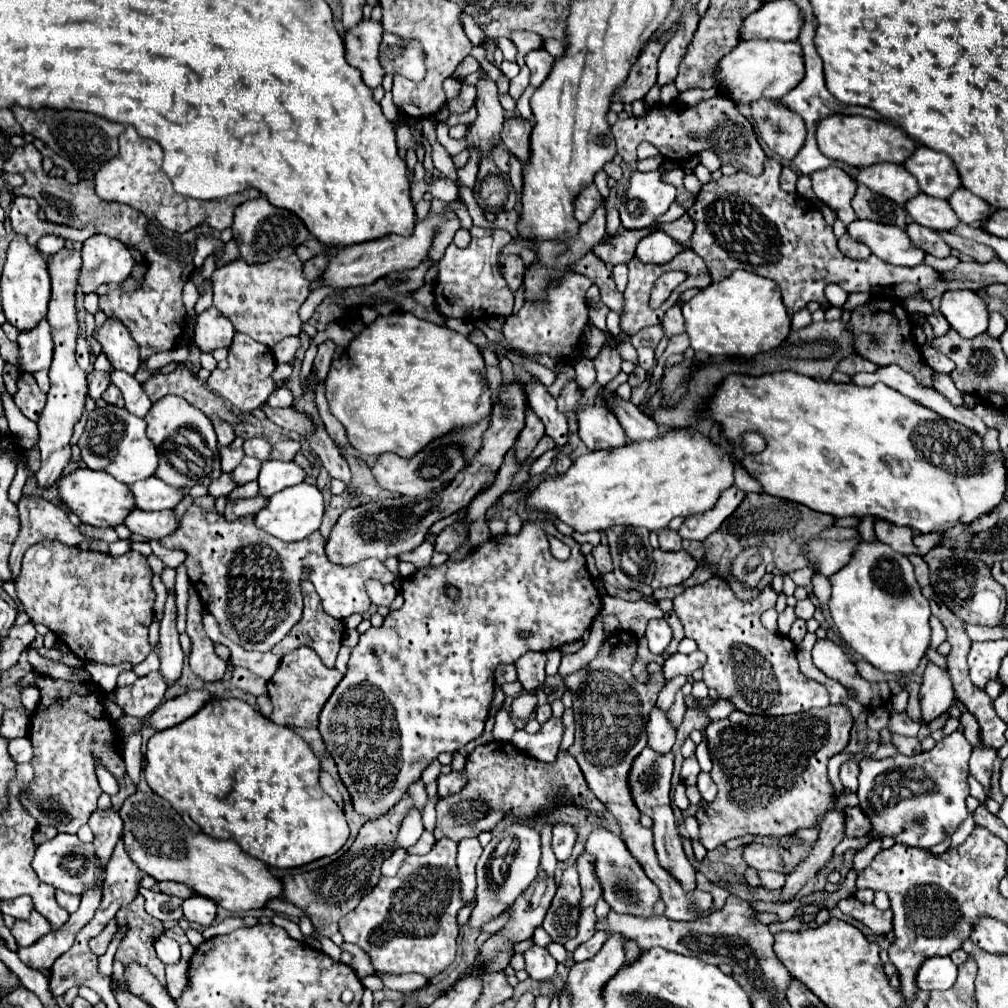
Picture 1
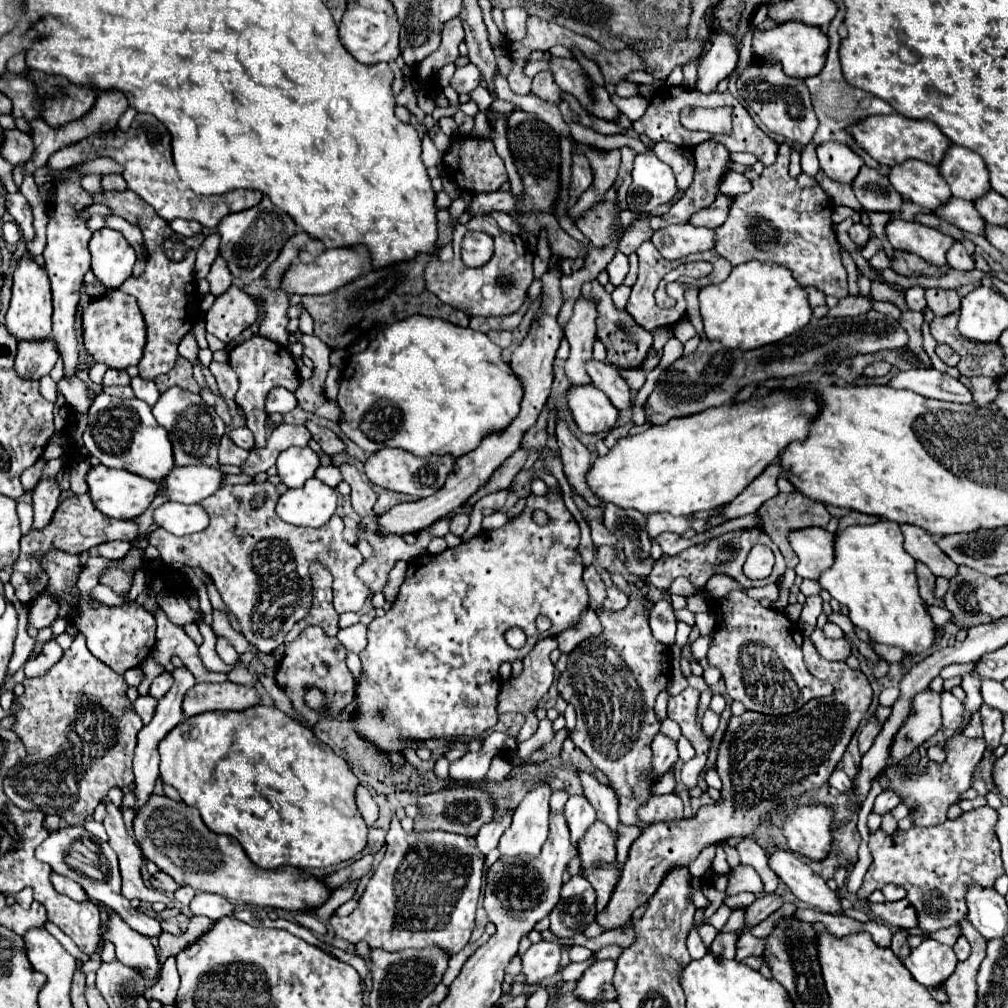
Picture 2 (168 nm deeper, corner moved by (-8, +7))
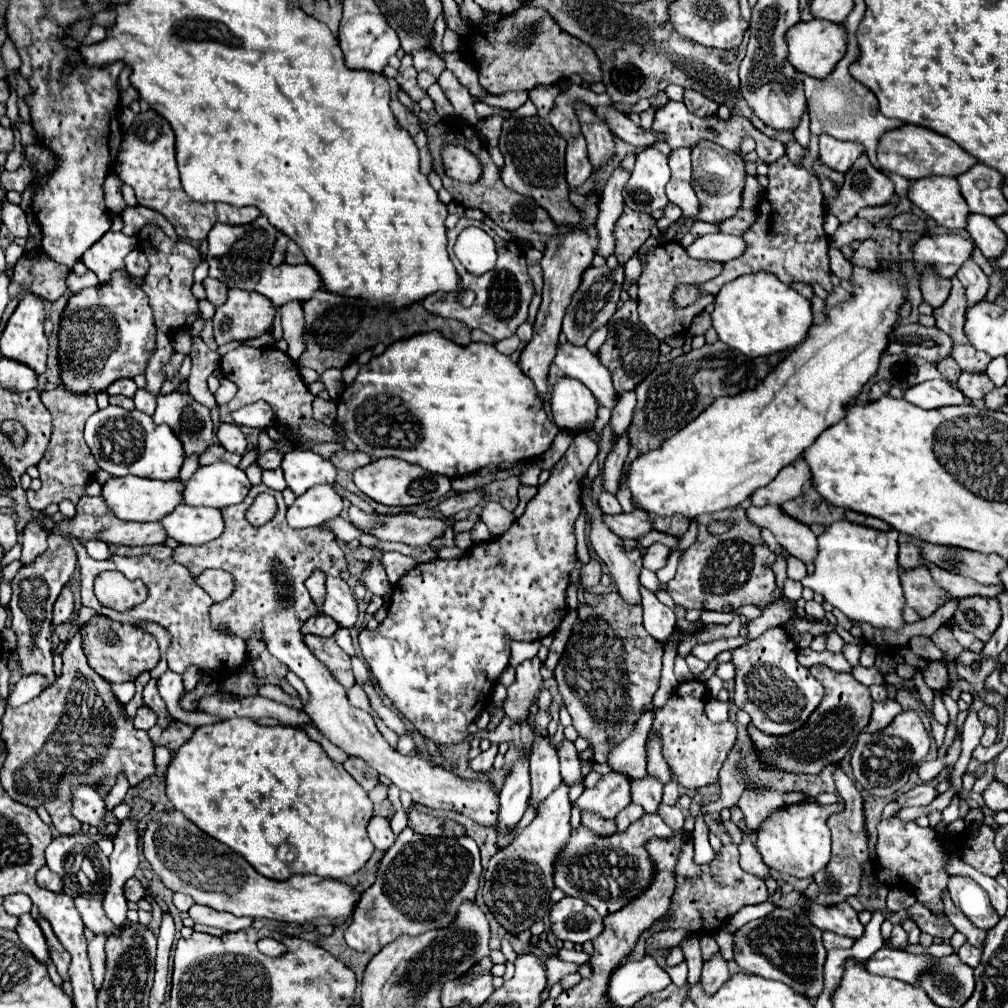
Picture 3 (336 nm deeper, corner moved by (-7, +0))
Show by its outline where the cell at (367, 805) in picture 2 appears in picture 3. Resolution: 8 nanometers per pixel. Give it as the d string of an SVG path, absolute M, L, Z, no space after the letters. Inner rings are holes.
M374 816L368 824L368 836L372 840L372 844L378 848L378 850L388 850L394 842L396 842L396 834L392 832L390 824L386 818L380 818L380 816Z

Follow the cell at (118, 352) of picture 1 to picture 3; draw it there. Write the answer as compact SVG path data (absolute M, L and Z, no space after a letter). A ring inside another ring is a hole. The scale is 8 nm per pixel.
M126 270L116 272L116 276L112 276L112 284L100 284L96 288L84 288L70 294L58 330L58 366L64 390L72 394L104 392L118 378L134 378L136 374L144 374L152 348L156 348L154 344L156 326L152 308L148 306L148 296L144 290L140 290L140 286L130 282L130 274Z

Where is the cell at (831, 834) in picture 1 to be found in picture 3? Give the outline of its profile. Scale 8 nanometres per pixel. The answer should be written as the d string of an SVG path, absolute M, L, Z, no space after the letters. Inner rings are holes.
M716 954L708 962L704 962L700 984L702 984L704 990L708 990L708 994L712 994L720 988L720 984L724 984L724 980L728 980L726 960L722 958L722 954Z

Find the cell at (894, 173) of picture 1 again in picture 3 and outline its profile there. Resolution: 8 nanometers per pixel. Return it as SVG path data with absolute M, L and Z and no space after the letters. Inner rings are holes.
M930 176L912 182L908 192L910 202L950 230L966 230L970 208L958 188L956 178Z

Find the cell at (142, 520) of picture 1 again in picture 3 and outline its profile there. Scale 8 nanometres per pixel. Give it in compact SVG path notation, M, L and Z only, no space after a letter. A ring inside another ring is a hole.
M180 504L176 512L160 520L170 538L180 544L206 544L224 530L222 512L218 508Z

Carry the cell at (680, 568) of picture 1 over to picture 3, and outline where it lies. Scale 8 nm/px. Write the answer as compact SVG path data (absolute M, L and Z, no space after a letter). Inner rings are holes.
M732 506L718 514L706 514L706 518L694 518L698 522L696 542L682 552L676 576L668 582L668 594L676 604L686 610L714 610L714 612L734 612L746 604L764 608L772 600L776 588L772 564L776 560L774 552L766 546L760 536L760 528L752 524L746 516L746 508ZM712 520L732 520L734 526L722 536L712 536L706 526Z

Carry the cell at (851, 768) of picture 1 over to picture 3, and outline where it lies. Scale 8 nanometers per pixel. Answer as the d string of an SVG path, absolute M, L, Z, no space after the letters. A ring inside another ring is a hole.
M886 698L884 702L874 702L874 712L872 712L872 720L868 724L868 732L878 732L882 728L886 728L896 714L902 712L902 706L896 700Z

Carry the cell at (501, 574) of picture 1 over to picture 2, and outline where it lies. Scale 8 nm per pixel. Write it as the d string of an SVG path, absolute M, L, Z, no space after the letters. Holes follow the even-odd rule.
M549 491L547 497L537 497L537 495L529 495L527 497L527 505L523 509L523 513L511 521L507 521L503 527L493 529L493 531L481 531L479 535L475 535L471 541L461 543L459 547L453 549L445 549L439 555L423 555L423 557L415 557L409 561L409 569L405 575L405 581L399 589L399 595L393 603L393 607L385 613L383 619L373 619L367 627L367 647L359 653L361 657L361 665L363 665L363 673L357 677L355 681L355 701L357 701L357 709L349 719L351 729L367 743L373 743L381 753L385 753L395 769L401 769L401 761L405 759L405 749L411 749L411 741L427 741L427 739L443 739L443 737L457 737L457 735L469 735L469 737L479 737L483 731L493 729L495 723L499 721L499 713L497 713L497 693L501 689L501 677L499 677L499 665L503 661L515 661L515 659L523 659L537 641L541 641L543 637L557 637L561 631L571 629L573 625L577 625L577 621L581 619L581 613L589 607L589 591L587 585L583 581L583 559L577 551L579 547L579 525L575 521L575 517L567 511L559 491ZM535 509L543 509L549 515L549 525L541 527L535 521L531 521L531 513ZM537 615L547 615L553 623L553 627L547 633L539 633L535 627L535 617ZM509 627L521 627L527 633L527 643L521 649L511 649L503 635Z

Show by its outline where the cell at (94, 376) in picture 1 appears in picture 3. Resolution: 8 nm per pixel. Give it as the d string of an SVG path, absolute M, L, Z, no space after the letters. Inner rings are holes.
M120 378L120 380L116 380L110 388L106 389L106 392L112 396L112 394L124 394L124 396L128 396L128 398L132 398L134 394L136 394L136 390L138 390L138 386L134 384L134 380L130 380L130 378Z

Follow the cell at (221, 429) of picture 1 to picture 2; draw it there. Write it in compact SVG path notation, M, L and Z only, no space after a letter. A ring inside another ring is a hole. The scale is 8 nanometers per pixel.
M201 391L201 397L219 413L219 417L227 423L227 425L231 425L231 415L229 415L229 407L227 407L227 403L225 403L225 399L221 397L221 395L213 395L211 391Z

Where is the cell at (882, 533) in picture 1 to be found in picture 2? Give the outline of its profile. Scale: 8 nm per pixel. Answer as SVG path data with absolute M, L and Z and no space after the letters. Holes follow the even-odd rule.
M901 525L901 531L905 537L903 547L915 561L925 563L937 577L941 575L951 579L957 575L957 565L949 557L945 557L941 549L937 549L935 539L929 533L925 533L921 527L915 525Z

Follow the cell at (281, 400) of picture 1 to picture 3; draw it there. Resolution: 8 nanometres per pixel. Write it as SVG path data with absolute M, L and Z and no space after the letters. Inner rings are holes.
M256 402L248 404L236 412L232 412L232 418L238 426L252 426L252 428L266 428L272 424L274 414L266 402Z

